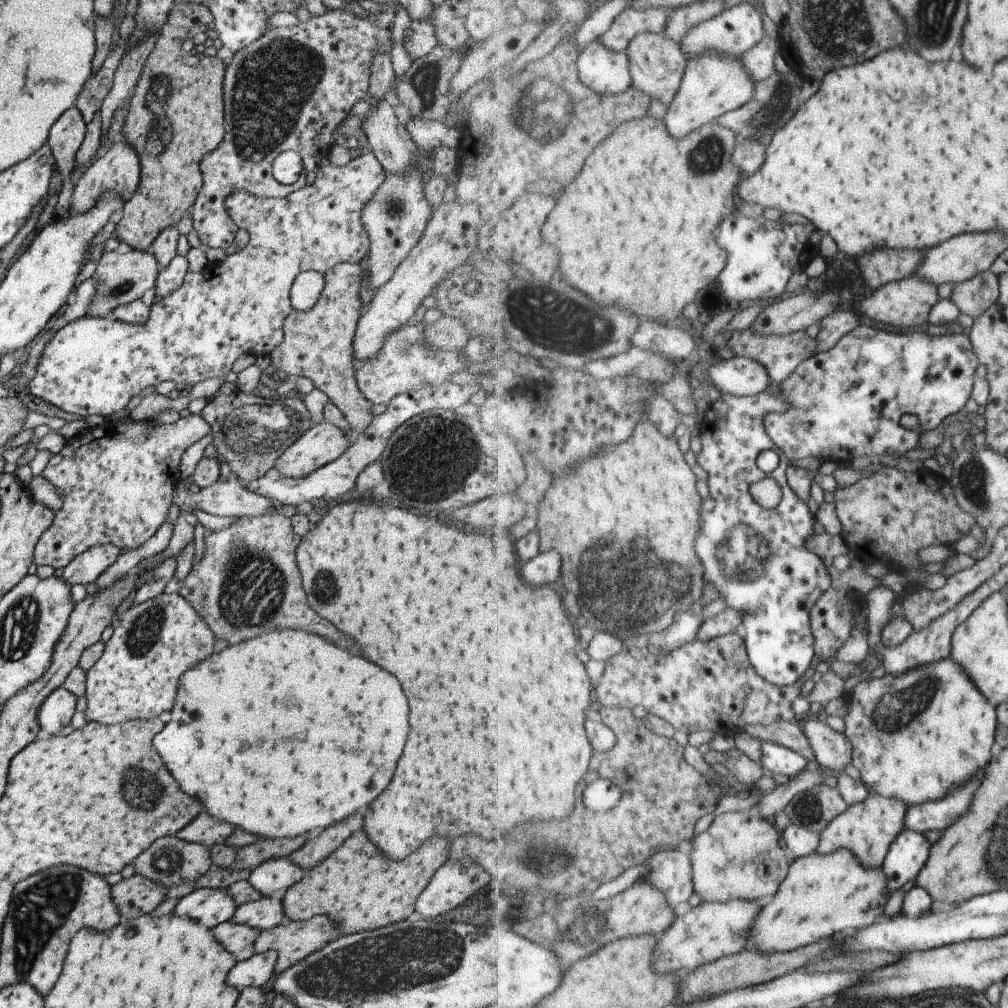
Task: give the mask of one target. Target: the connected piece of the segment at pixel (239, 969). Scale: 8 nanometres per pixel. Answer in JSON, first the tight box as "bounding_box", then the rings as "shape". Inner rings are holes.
{"bounding_box":[225,951,276,990],"shape":[[[273,951],[254,953],[246,960],[236,962],[227,972],[225,980],[229,986],[239,990],[245,987],[261,988],[273,975],[276,957]]]}

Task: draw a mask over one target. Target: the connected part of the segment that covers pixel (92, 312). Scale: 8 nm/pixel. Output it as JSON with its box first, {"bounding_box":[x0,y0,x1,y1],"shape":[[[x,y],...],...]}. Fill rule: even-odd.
{"bounding_box":[85,250,159,318],"shape":[[[129,250],[123,254],[104,252],[97,261],[91,278],[95,280],[95,294],[91,296],[90,306],[85,310],[85,316],[103,318],[117,306],[125,305],[140,299],[144,292],[155,285],[159,268],[153,254],[147,250]]]}

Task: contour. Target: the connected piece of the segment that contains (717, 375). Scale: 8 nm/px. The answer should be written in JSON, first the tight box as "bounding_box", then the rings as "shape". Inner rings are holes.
{"bounding_box":[709,357,774,397],"shape":[[[746,357],[721,360],[709,368],[709,373],[718,391],[739,397],[761,394],[774,388],[769,370],[761,362]]]}

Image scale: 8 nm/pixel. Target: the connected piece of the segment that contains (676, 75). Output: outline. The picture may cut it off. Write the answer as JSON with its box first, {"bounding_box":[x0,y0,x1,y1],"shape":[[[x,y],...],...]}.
{"bounding_box":[626,33,689,107],"shape":[[[642,33],[633,38],[626,53],[632,70],[632,86],[639,88],[645,94],[649,94],[651,98],[661,102],[666,107],[670,107],[673,100],[680,94],[689,66],[688,56],[685,56],[681,43],[665,36],[665,33]]]}

